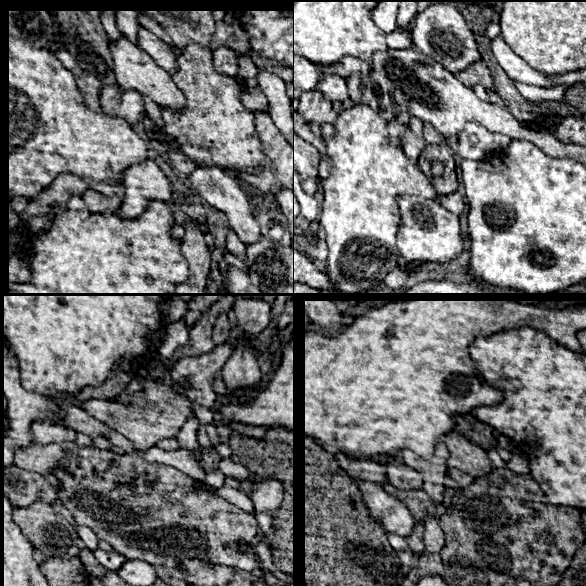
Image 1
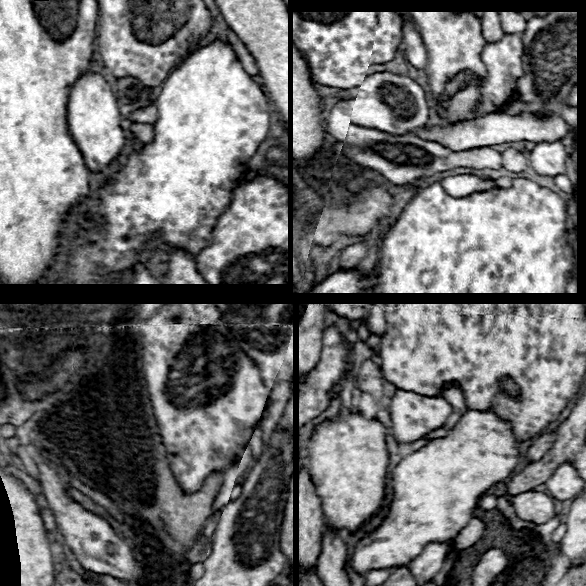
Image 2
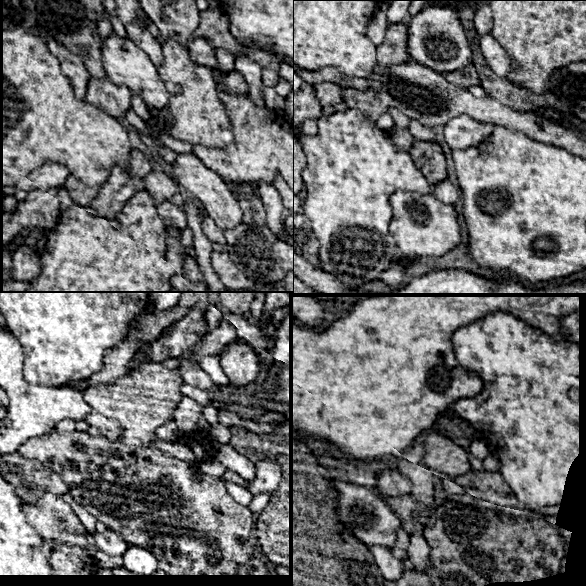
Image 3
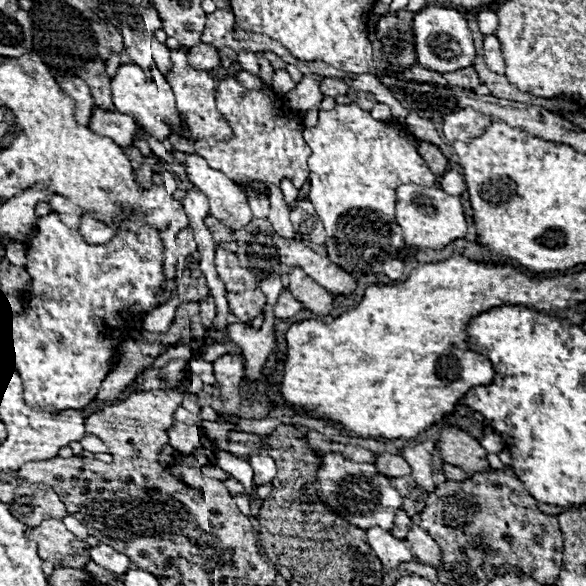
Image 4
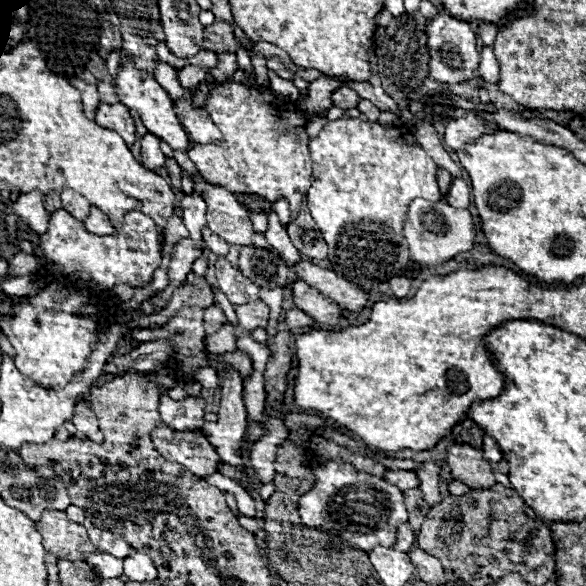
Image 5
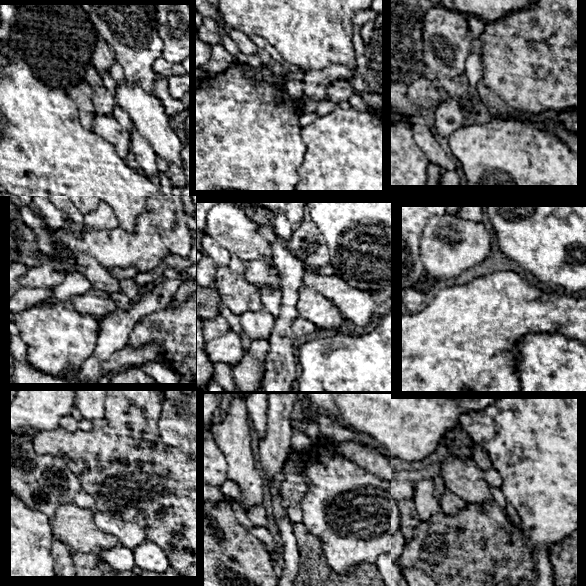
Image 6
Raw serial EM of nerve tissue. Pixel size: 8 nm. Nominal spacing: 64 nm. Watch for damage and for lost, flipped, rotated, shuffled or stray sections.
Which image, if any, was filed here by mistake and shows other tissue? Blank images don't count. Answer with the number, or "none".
2

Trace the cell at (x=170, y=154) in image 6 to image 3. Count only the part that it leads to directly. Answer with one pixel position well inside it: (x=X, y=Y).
(x=125, y=64)

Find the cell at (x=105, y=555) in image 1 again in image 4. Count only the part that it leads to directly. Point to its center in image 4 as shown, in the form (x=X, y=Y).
(x=108, y=557)

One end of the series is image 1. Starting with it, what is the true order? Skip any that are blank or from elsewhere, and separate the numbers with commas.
1, 3, 4, 5, 6

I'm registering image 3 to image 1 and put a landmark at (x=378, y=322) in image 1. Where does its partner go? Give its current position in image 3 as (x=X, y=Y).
(x=362, y=318)

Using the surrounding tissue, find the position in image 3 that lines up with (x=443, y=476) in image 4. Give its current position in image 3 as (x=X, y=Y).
(x=445, y=495)

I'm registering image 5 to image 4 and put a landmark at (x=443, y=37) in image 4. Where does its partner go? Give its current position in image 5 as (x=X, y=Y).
(x=449, y=44)

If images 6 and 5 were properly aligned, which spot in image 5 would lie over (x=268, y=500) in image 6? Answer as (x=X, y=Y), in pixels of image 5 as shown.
(x=260, y=497)

